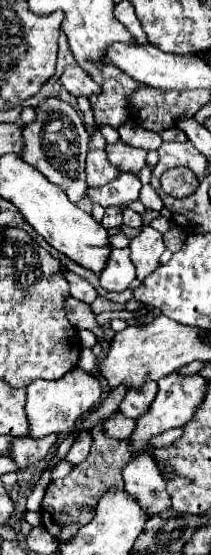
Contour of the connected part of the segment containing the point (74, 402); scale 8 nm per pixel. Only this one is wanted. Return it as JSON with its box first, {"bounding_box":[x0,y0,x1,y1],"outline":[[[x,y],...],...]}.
{"bounding_box":[27,367,101,437],"outline":[[[81,367],[71,369],[71,373],[65,373],[57,381],[45,381],[35,379],[31,385],[27,385],[27,419],[29,419],[29,435],[31,437],[45,437],[49,433],[69,433],[75,429],[75,423],[81,419],[83,413],[87,413],[101,397],[101,381],[83,371]]]}

